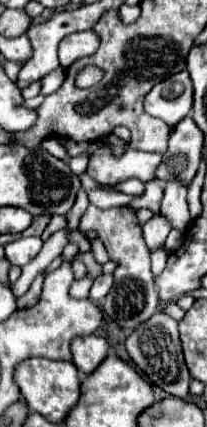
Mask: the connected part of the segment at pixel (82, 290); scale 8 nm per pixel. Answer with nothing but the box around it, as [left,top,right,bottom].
[69,276,93,300]

